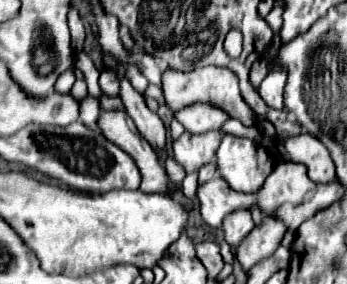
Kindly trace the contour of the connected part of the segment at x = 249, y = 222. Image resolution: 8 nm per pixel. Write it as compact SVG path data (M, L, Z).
M236 210L224 218L224 224L222 224L224 240L232 248L236 248L248 236L248 232L252 228L254 228L254 220L252 220L250 212L248 210Z

